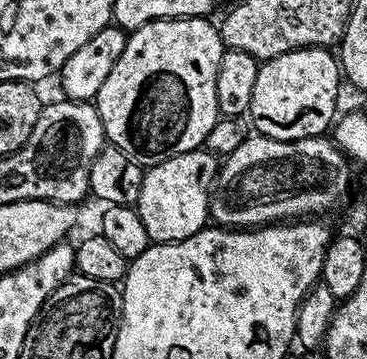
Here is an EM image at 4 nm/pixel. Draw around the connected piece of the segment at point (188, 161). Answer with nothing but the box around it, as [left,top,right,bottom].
[137,148,221,244]

